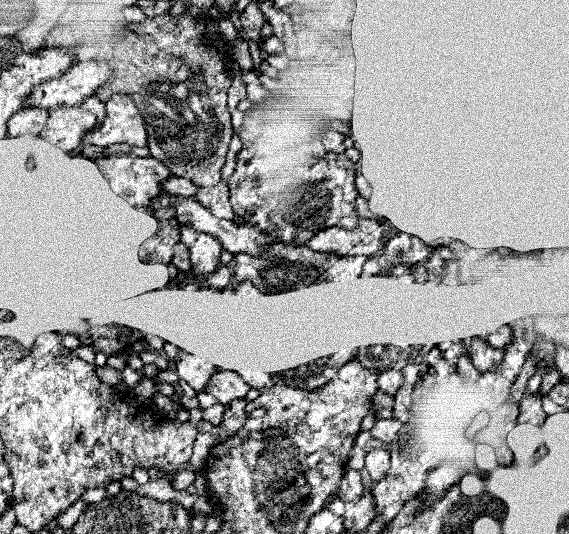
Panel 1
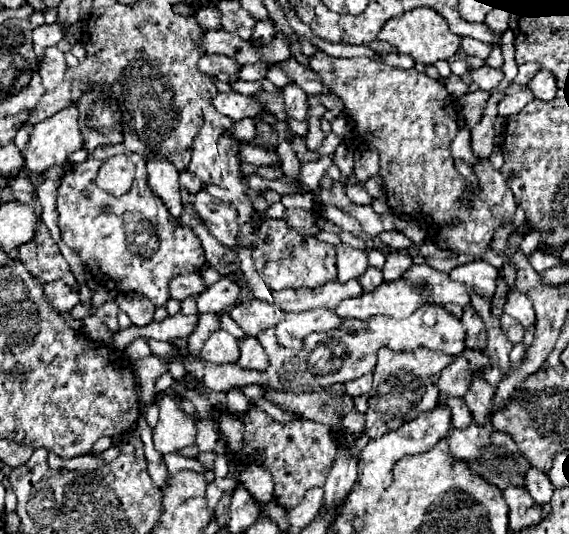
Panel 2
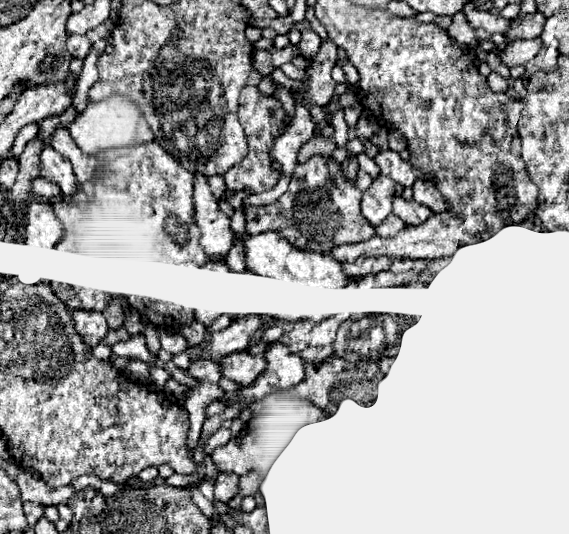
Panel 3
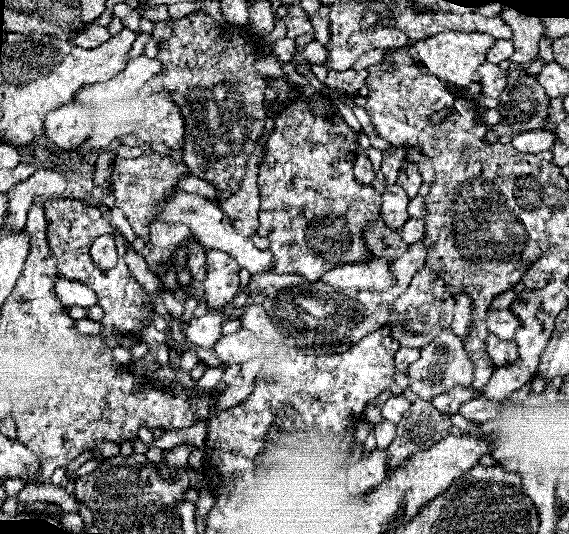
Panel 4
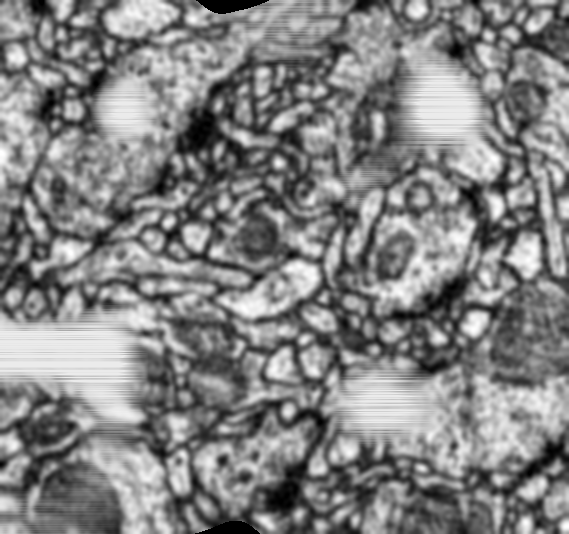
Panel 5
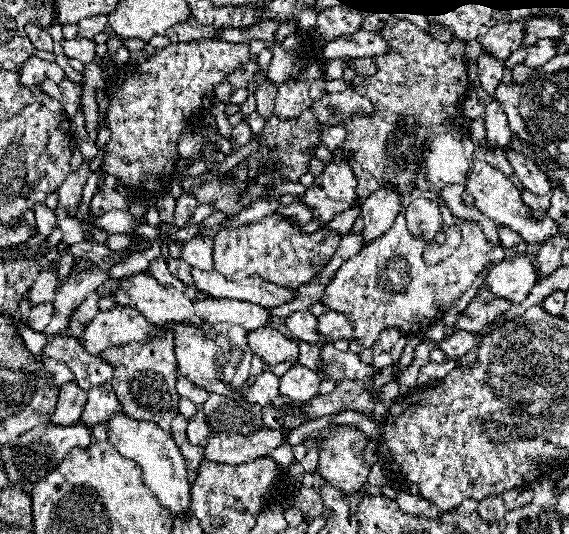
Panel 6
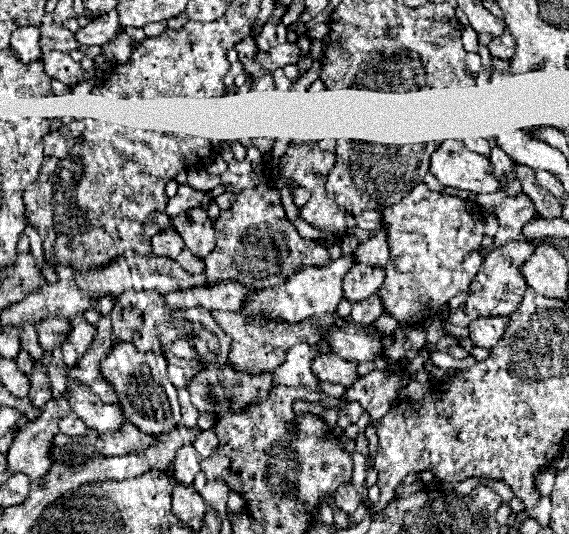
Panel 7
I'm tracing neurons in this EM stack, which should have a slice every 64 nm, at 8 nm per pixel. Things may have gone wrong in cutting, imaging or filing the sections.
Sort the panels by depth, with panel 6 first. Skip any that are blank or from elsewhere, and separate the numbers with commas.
6, 2, 5, 3, 7, 1, 4

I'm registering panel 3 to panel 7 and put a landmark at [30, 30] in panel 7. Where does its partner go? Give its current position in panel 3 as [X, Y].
[544, 17]

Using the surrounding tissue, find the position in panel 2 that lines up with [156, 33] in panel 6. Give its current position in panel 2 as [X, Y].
[416, 53]

